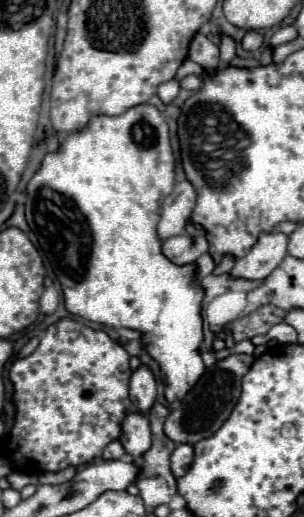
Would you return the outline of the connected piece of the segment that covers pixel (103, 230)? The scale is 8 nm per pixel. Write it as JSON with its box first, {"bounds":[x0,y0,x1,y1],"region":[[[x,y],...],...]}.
{"bounds":[24,103,204,403],"region":[[[146,103],[146,105],[138,105],[134,109],[128,109],[126,113],[118,115],[118,117],[92,117],[90,123],[86,125],[86,129],[82,129],[78,133],[70,133],[66,139],[62,139],[60,151],[46,153],[40,171],[30,179],[28,189],[26,189],[26,201],[24,201],[28,225],[36,233],[38,245],[46,253],[46,257],[50,259],[50,265],[52,265],[52,269],[54,269],[54,273],[56,273],[56,277],[62,285],[66,309],[74,316],[82,317],[91,322],[102,323],[102,325],[108,325],[108,327],[114,327],[114,329],[120,329],[120,327],[136,329],[142,335],[144,349],[160,365],[160,369],[164,373],[164,379],[166,379],[164,393],[166,393],[168,403],[182,399],[204,373],[204,363],[202,363],[202,355],[200,355],[200,345],[204,341],[204,321],[202,321],[204,287],[198,281],[198,267],[196,267],[196,263],[188,263],[188,265],[172,263],[162,253],[162,241],[158,239],[158,233],[156,233],[156,225],[160,221],[162,201],[166,199],[166,195],[172,193],[172,189],[174,189],[174,153],[172,153],[172,145],[170,145],[168,123],[164,121],[162,113],[154,105]]]}

